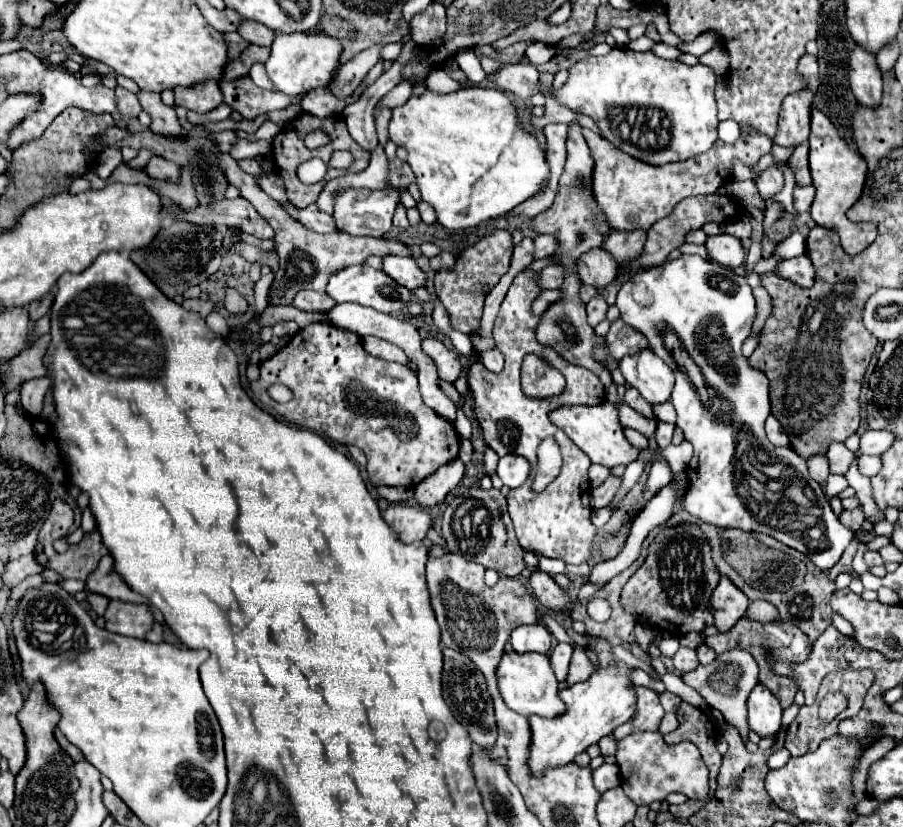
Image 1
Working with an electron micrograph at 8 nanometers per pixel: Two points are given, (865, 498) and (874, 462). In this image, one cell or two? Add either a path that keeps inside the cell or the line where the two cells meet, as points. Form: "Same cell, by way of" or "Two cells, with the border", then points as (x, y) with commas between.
Two cells, with the border (862, 454), (858, 461), (858, 469), (859, 472), (861, 472), (861, 474), (868, 476), (870, 479)

